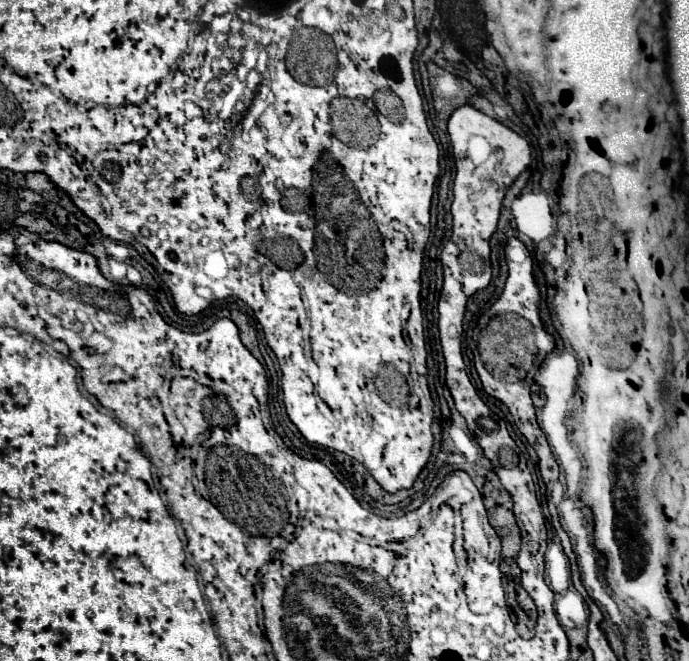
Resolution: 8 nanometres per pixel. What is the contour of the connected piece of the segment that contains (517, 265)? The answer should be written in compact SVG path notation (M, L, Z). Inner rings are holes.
M510 239L506 243L506 261L508 261L506 287L500 299L492 305L490 323L486 325L486 329L482 329L480 343L478 343L480 359L484 363L478 375L482 379L484 391L500 399L510 409L516 427L530 441L530 445L534 445L538 459L540 459L538 467L540 467L542 479L550 485L552 481L558 481L560 467L550 451L546 435L542 433L536 421L536 411L534 411L532 397L530 397L530 383L532 383L532 373L538 371L546 355L554 351L556 343L540 319L540 289L538 289L538 281L534 275L534 261L532 261L530 251L520 239Z

